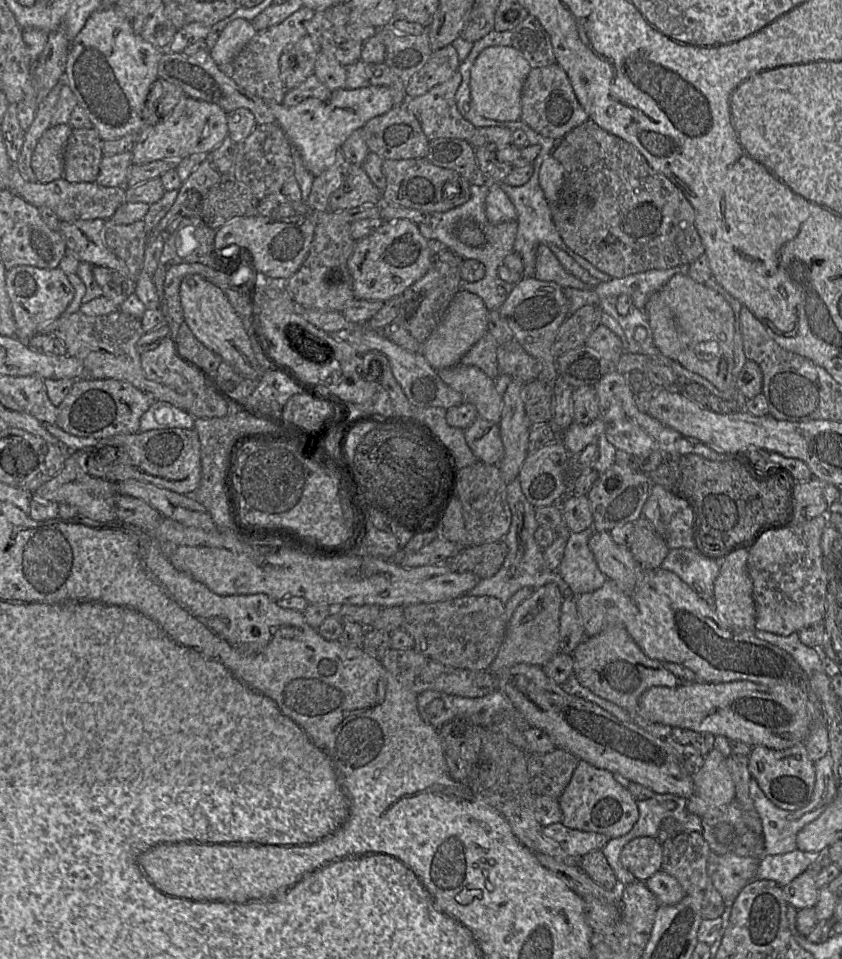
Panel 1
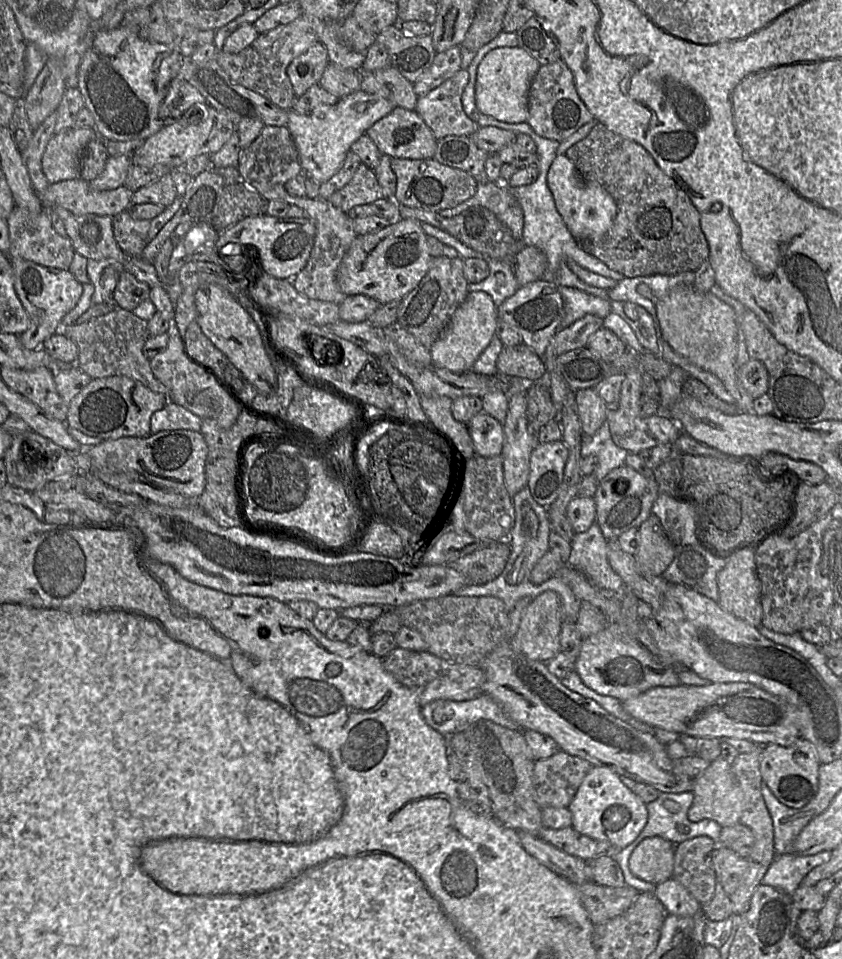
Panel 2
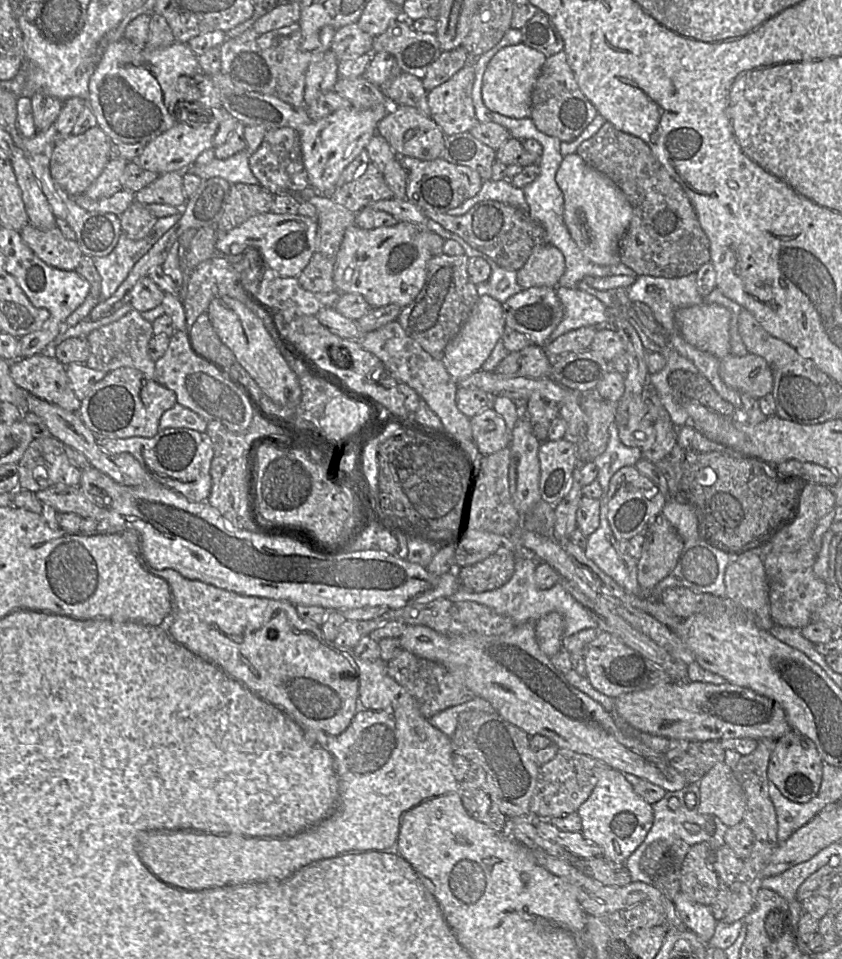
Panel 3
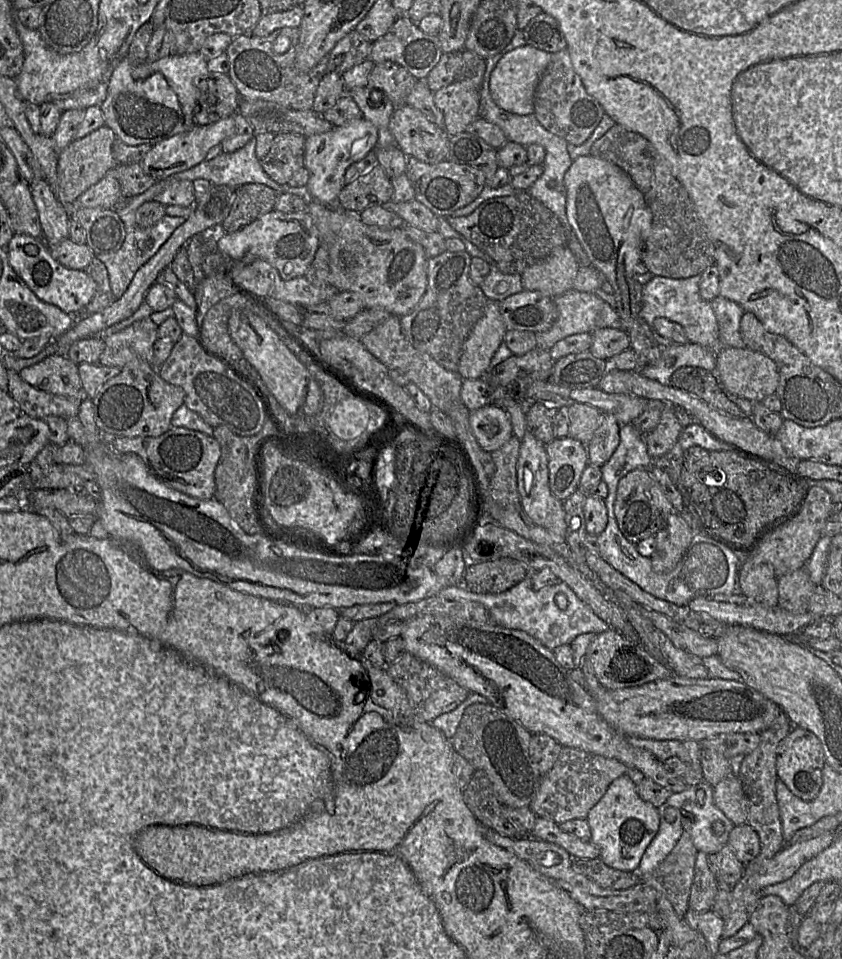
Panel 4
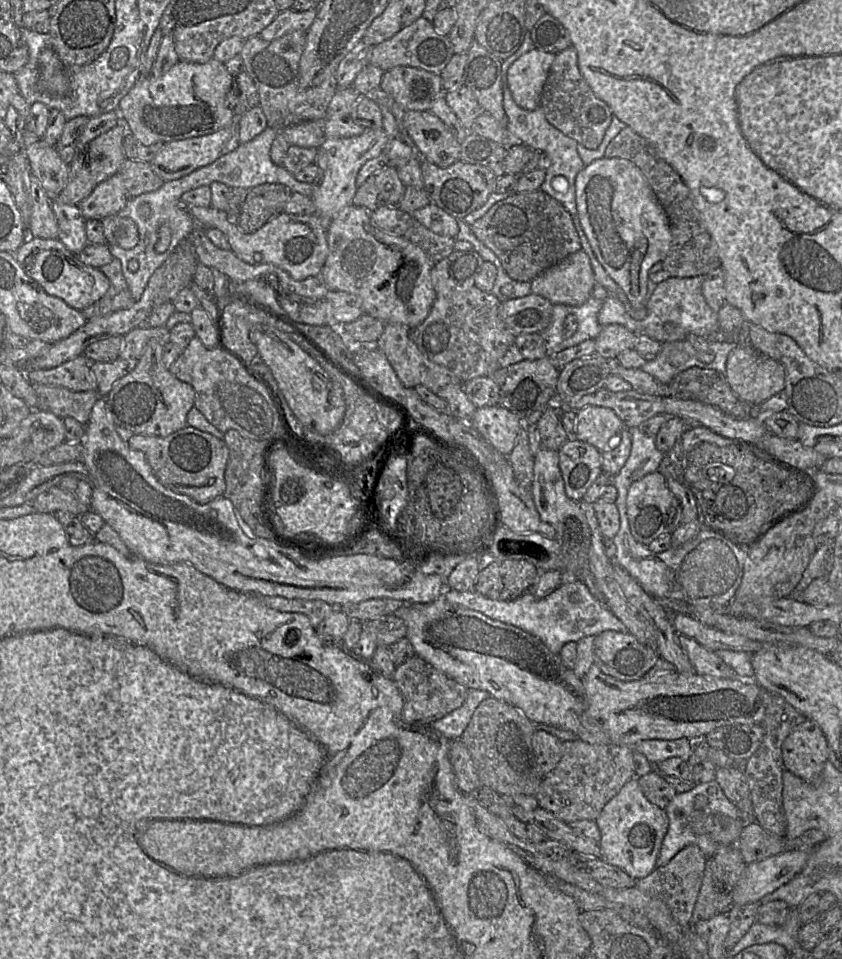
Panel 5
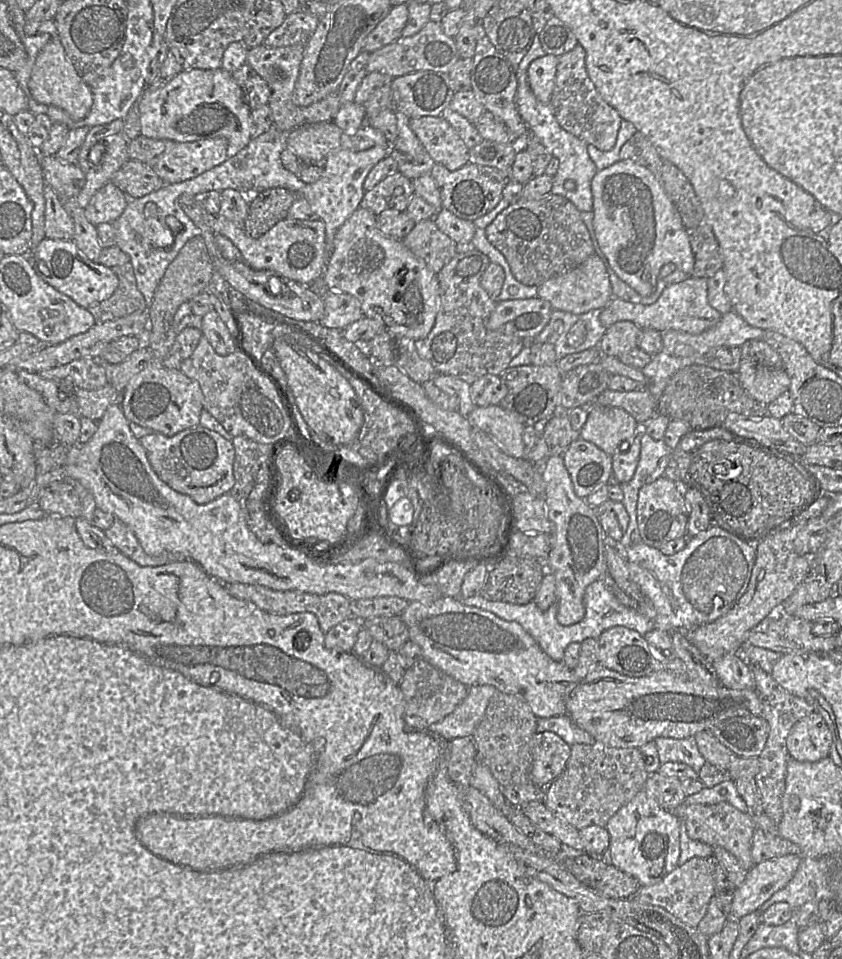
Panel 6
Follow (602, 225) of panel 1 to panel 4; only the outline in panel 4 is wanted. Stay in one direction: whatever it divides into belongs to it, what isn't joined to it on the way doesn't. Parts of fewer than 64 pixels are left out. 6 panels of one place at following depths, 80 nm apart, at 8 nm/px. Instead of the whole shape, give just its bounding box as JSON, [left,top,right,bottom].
[589,124,715,279]

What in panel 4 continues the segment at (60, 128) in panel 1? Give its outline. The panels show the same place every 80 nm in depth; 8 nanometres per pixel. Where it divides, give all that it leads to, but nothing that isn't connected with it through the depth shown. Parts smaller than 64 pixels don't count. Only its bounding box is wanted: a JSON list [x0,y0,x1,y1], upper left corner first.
[57,125,117,203]

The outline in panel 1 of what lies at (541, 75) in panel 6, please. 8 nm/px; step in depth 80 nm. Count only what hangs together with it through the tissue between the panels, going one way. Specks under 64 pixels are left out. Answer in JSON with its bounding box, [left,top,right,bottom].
[470,46,533,121]

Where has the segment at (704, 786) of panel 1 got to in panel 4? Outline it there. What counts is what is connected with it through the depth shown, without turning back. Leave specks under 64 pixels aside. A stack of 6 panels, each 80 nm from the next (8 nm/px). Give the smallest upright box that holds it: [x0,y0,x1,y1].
[713,774,749,826]

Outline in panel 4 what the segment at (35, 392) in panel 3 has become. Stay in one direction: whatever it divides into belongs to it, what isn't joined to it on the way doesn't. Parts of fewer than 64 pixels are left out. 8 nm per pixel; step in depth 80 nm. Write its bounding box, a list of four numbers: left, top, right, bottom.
[18,355,88,400]

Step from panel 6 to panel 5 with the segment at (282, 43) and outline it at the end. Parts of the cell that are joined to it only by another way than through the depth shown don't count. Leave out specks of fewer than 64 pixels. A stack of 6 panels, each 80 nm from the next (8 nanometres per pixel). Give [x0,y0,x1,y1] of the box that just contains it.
[259,10,317,41]

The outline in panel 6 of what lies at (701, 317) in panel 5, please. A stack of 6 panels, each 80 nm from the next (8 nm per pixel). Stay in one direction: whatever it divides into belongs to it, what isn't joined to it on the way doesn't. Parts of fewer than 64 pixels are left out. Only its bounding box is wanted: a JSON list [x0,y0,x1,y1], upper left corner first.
[599,277,721,335]

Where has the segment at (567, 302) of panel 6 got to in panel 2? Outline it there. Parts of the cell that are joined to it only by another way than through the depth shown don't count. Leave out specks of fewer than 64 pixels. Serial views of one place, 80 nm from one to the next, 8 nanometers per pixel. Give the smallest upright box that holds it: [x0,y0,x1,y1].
[513,246,547,286]

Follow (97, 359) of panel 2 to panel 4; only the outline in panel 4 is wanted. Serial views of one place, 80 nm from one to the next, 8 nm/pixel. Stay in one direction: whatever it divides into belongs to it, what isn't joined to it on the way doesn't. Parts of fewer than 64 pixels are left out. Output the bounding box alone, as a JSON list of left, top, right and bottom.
[98,318,159,371]

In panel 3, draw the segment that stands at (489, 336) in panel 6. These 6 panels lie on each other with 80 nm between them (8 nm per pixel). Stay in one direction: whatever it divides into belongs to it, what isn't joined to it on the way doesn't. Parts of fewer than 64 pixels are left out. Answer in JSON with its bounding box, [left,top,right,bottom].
[396,254,479,360]

